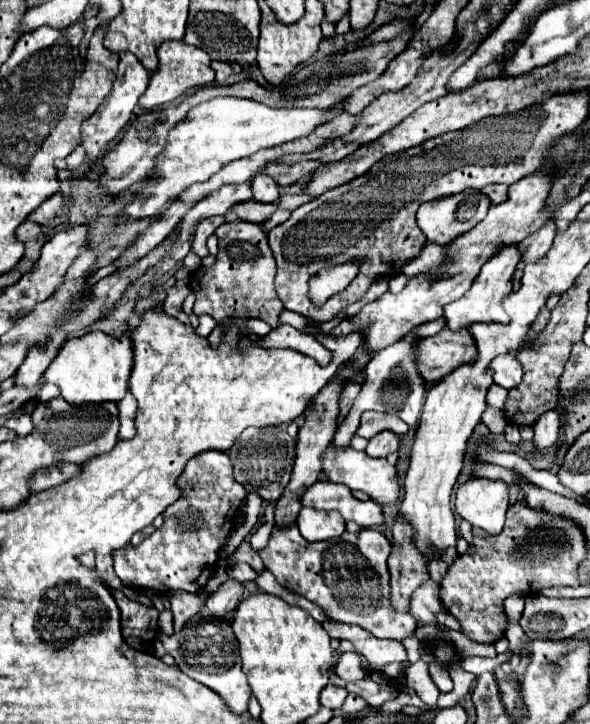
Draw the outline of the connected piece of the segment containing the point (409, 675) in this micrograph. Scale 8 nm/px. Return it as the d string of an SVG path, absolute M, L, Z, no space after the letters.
M418 660L418 662L414 662L414 664L408 666L408 670L406 670L406 686L412 688L426 706L430 706L430 708L436 706L440 690L434 684L434 680L430 678L426 662Z

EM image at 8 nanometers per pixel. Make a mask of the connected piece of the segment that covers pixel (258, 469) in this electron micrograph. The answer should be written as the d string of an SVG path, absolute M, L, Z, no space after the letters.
M272 426L244 430L238 436L238 440L234 442L228 456L234 466L234 478L248 492L258 492L268 502L276 502L282 496L282 492L288 484L288 476L292 472L292 460L294 460L292 438L286 432L276 430Z

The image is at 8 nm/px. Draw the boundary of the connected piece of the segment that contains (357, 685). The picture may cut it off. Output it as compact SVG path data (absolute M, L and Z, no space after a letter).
M361 679L346 684L349 693L361 696L369 706L380 707L386 701L397 698L399 692L392 686L379 684L371 679Z

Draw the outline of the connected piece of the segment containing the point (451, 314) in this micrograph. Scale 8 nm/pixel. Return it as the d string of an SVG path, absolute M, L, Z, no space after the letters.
M506 246L502 248L494 258L490 258L480 274L476 276L476 280L472 282L470 290L460 298L460 300L454 300L450 304L444 306L444 318L446 318L446 328L450 330L462 330L462 328L468 328L472 326L474 322L506 322L508 320L508 314L504 312L502 308L502 300L512 294L512 276L514 276L514 270L516 270L516 264L520 262L520 254L516 250L516 246Z

